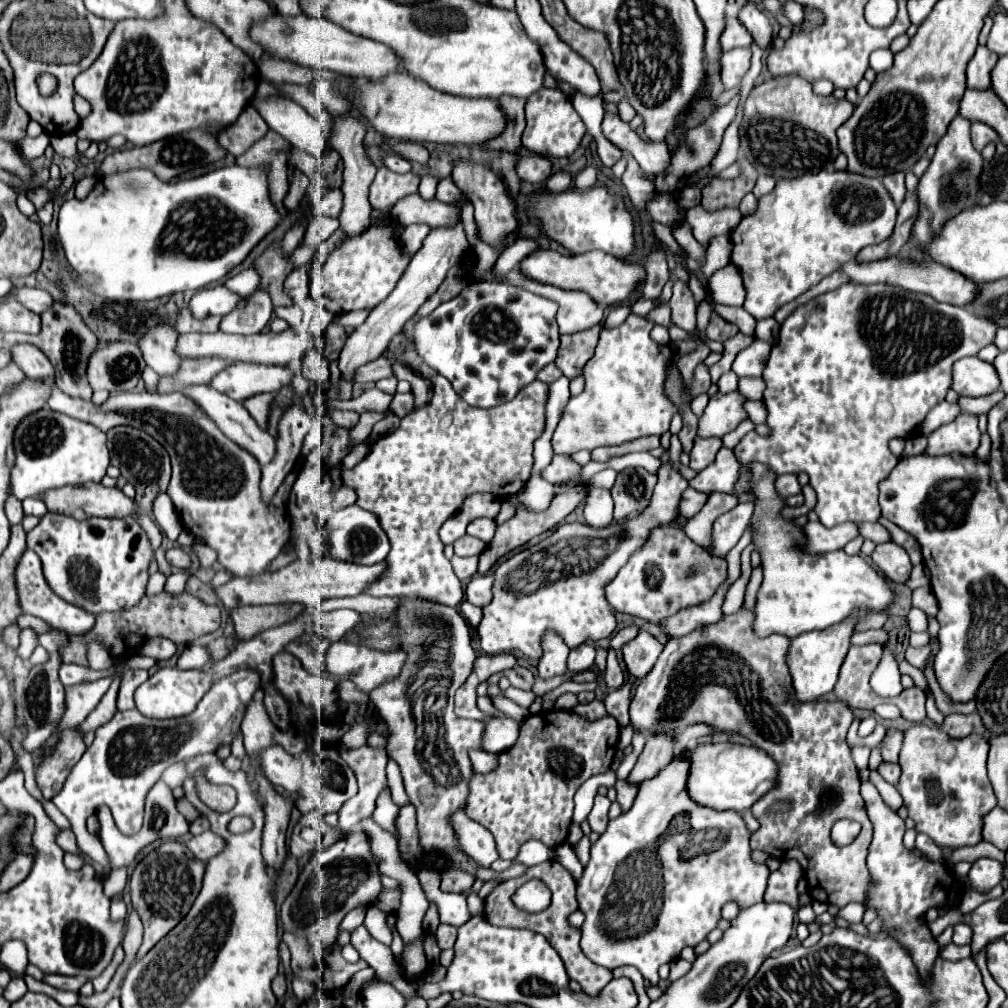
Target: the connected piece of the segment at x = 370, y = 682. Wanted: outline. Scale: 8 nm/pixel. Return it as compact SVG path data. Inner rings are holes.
M334 642L326 654L326 668L334 676L354 674L352 682L364 692L374 690L386 678L398 676L406 664L408 654L398 650L392 654L382 654L378 650L366 650L364 646L350 646Z

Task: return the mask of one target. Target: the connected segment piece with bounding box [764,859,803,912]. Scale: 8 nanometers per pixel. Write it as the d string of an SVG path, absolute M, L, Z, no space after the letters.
M784 860L776 872L770 874L768 890L764 894L766 902L788 902L795 912L799 908L799 893L796 884L803 876L803 870L796 860Z

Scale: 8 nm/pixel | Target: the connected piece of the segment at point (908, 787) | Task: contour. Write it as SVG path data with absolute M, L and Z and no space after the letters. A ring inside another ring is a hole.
M914 724L904 732L904 746L900 752L900 768L902 776L896 784L908 816L916 824L916 832L930 836L938 846L958 848L958 846L974 846L982 840L982 816L988 814L996 806L996 796L992 792L988 772L986 772L986 758L988 758L988 738L974 734L966 738L950 738L936 726Z

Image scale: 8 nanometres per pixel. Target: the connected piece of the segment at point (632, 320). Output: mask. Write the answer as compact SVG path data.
M630 314L624 324L614 328L606 328L602 324L596 354L586 364L586 388L582 394L570 398L564 416L552 436L554 454L574 454L578 450L594 450L598 446L618 446L642 436L660 436L670 428L672 416L680 412L664 392L664 382L668 378L670 344L656 344L650 338L652 326L654 322L636 314Z

